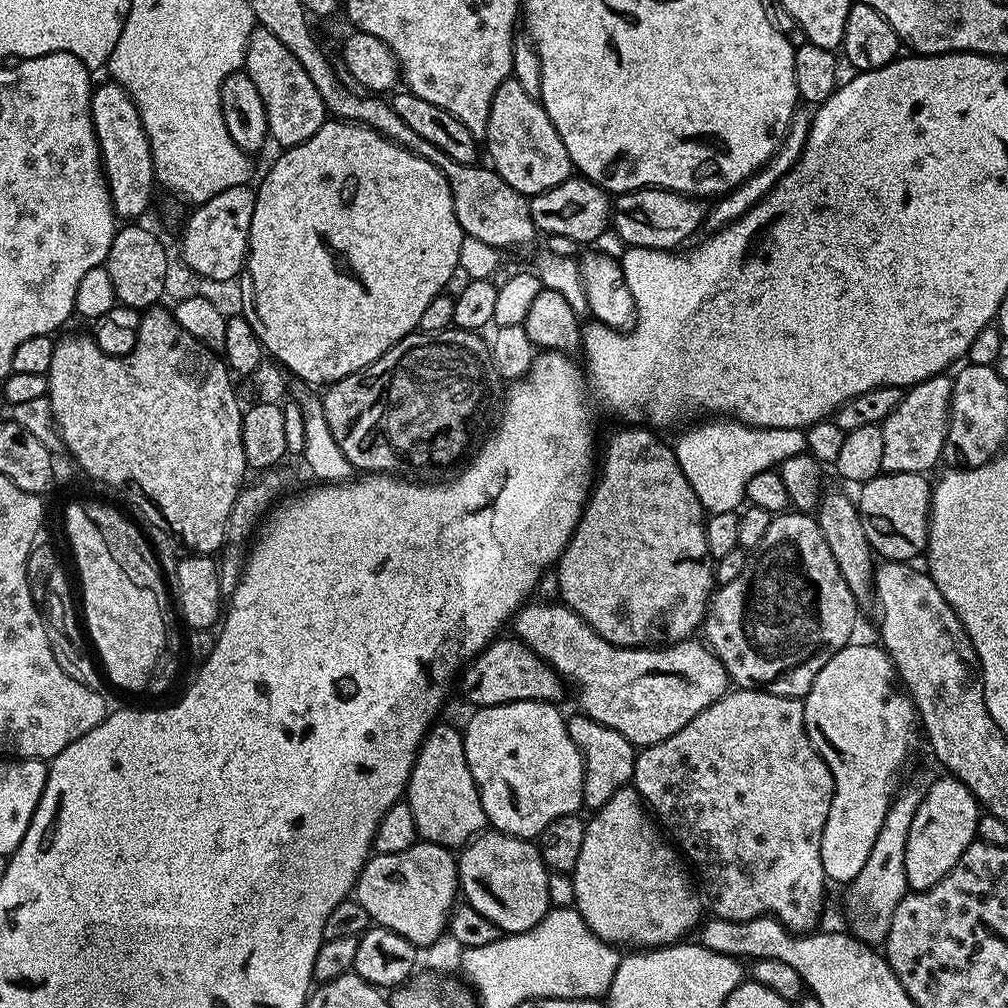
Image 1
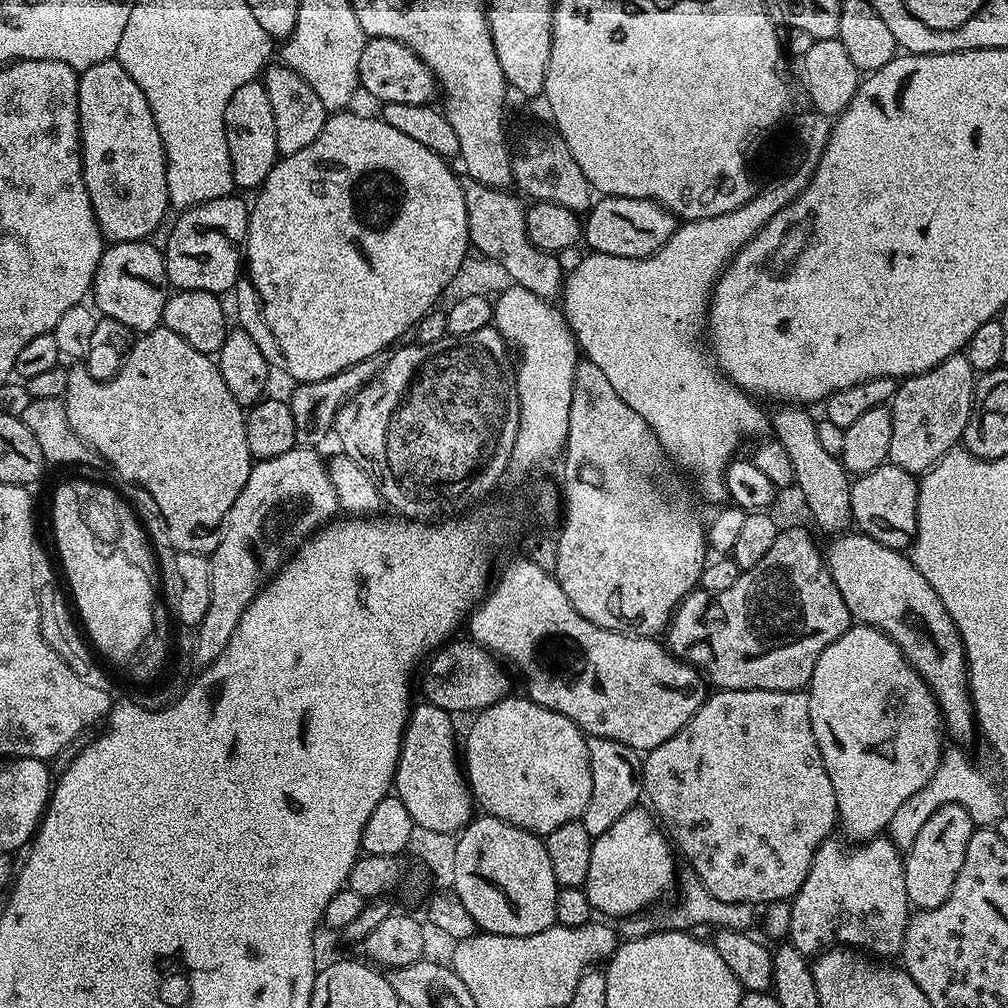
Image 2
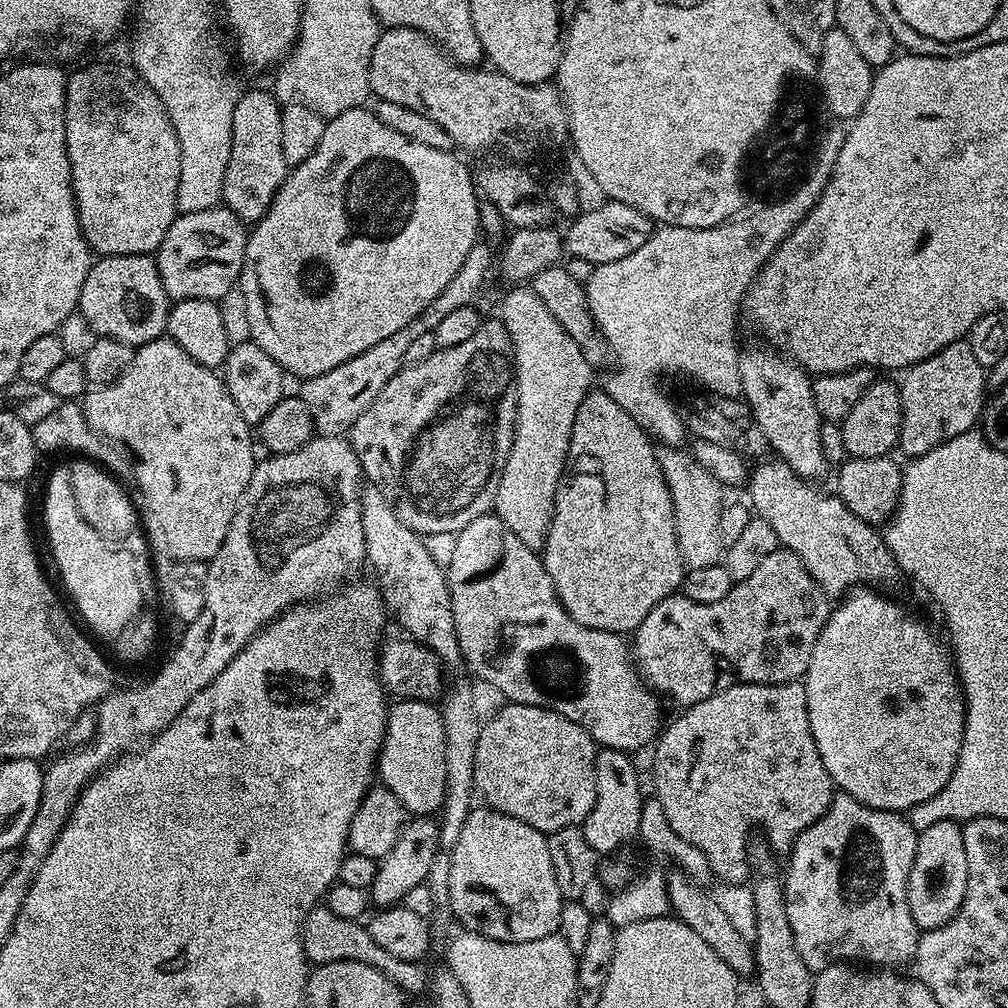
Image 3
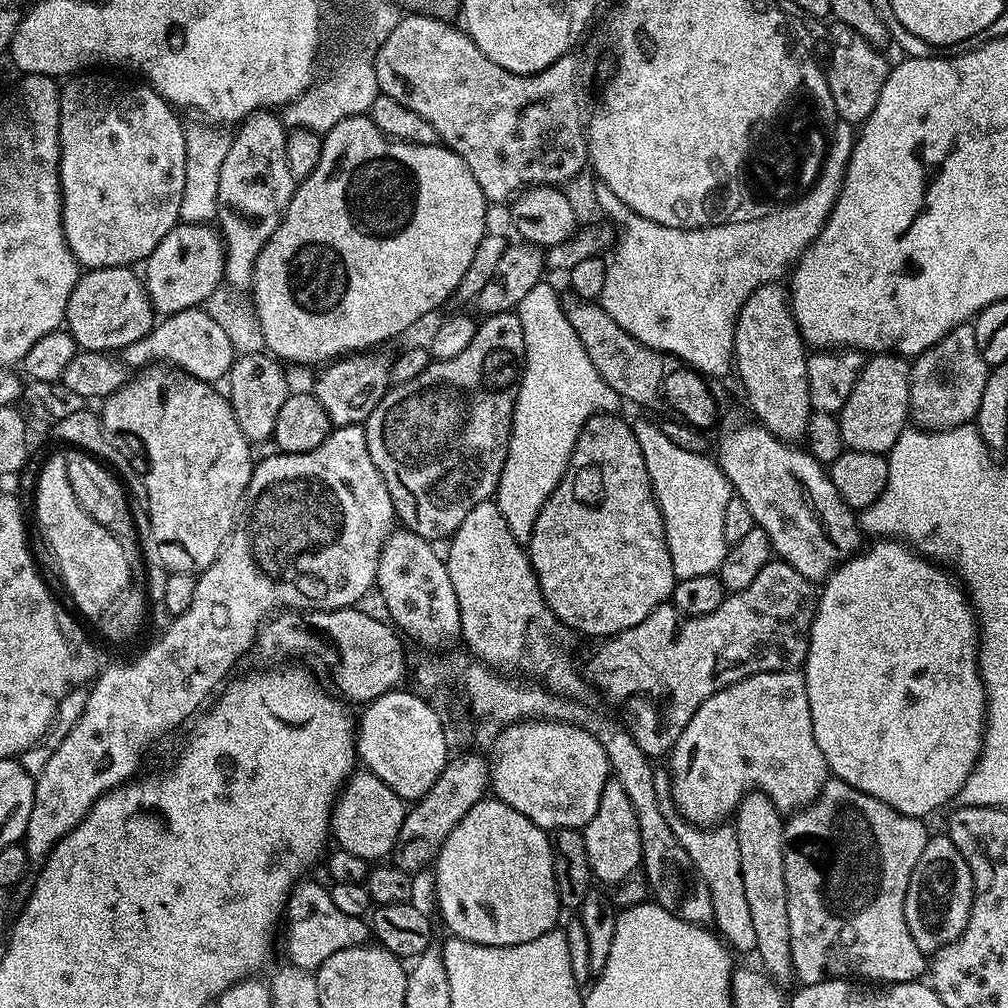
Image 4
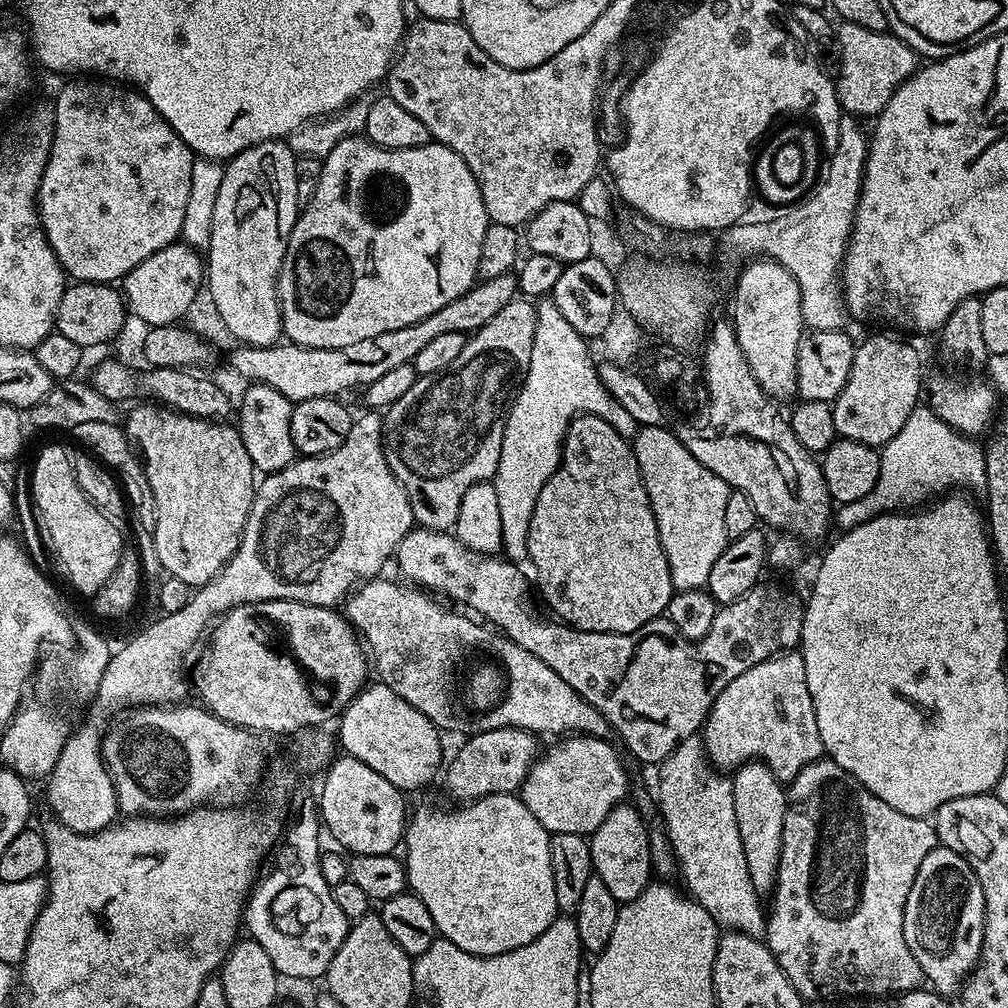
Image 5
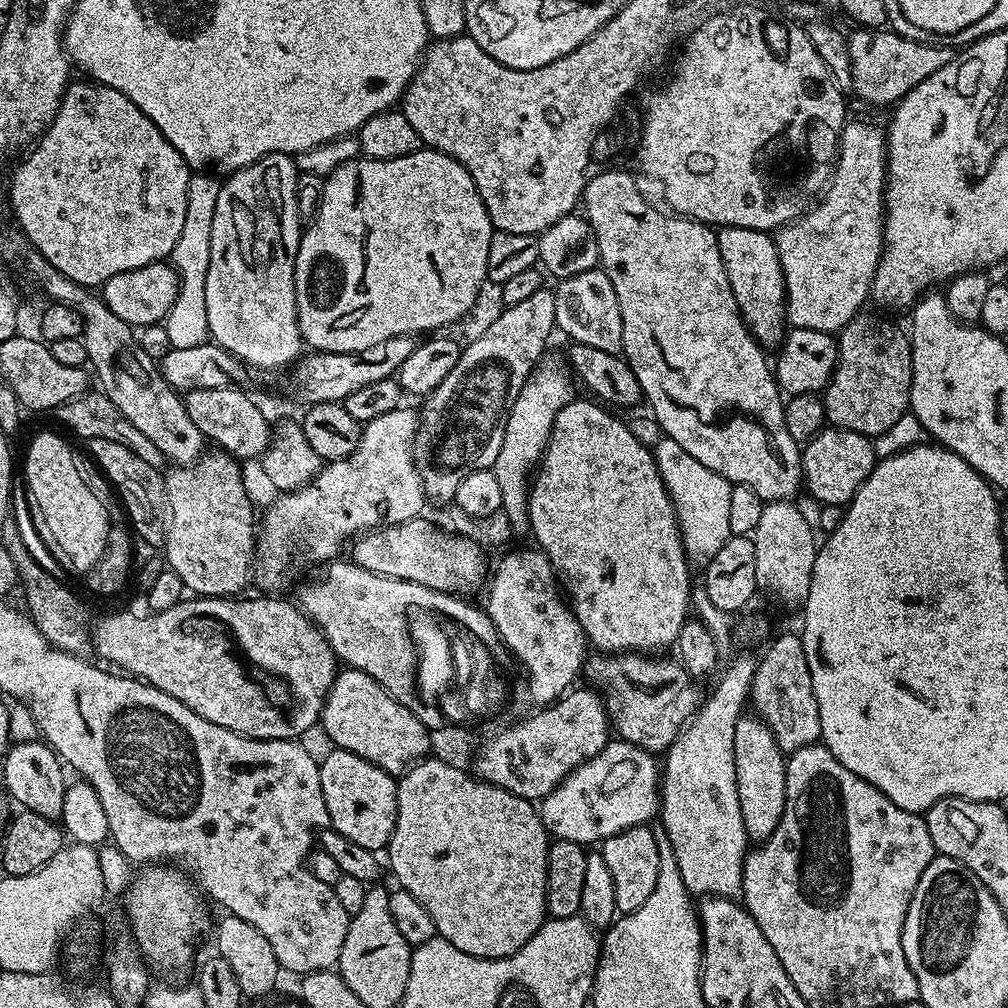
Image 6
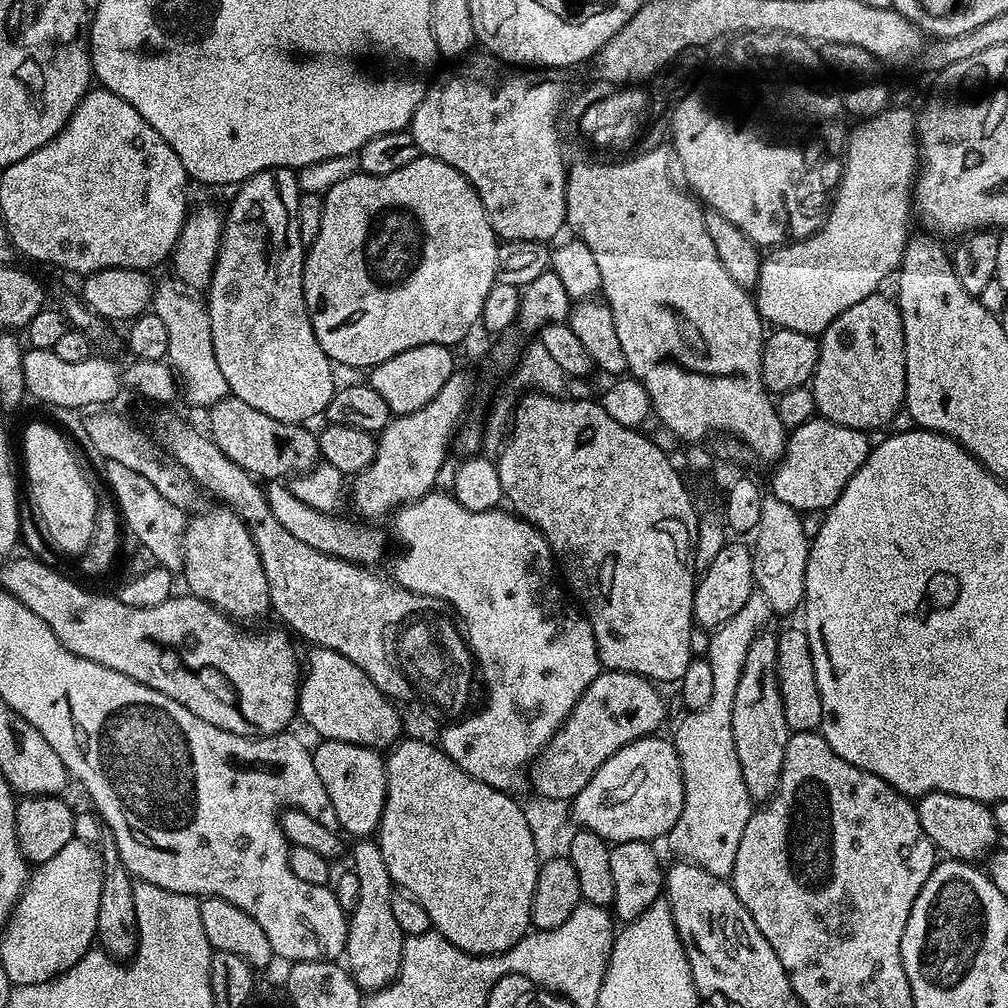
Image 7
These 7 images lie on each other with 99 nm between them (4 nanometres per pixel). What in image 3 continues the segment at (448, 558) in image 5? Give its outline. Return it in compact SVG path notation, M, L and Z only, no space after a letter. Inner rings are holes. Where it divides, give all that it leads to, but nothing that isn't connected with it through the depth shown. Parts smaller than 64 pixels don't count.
M781 546L754 569L754 574L750 574L750 578L735 581L730 592L718 602L703 604L692 601L690 597L683 594L673 594L662 598L662 602L658 602L658 606L654 606L654 610L650 610L650 614L646 614L644 621L635 630L634 659L640 675L644 677L648 687L659 693L661 697L669 696L674 703L680 704L679 706L691 706L702 702L713 696L715 692L726 690L731 684L791 684L807 677L814 646L818 642L829 616L832 615L832 609L833 605L830 603L828 593L821 590L818 582L814 582L814 578L802 564L802 558L798 558L798 554L789 552L787 548Z

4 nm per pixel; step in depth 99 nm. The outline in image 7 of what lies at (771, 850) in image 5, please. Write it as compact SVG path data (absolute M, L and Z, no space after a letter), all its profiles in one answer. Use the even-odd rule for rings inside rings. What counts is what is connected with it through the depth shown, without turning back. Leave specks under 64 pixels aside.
M761 631L750 642L746 666L742 666L742 678L738 678L738 691L734 693L732 719L734 750L738 750L738 766L742 766L742 782L746 782L748 797L754 802L767 802L778 790L790 735L776 681L776 636L767 631Z

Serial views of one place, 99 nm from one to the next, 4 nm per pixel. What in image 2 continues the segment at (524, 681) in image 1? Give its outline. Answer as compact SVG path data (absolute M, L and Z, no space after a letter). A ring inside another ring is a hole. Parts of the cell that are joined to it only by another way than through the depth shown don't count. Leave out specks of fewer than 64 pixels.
M453 639L427 657L420 688L424 691L423 699L429 704L453 714L475 714L509 695L513 691L512 680L508 677L509 669L497 657L481 644L463 639Z

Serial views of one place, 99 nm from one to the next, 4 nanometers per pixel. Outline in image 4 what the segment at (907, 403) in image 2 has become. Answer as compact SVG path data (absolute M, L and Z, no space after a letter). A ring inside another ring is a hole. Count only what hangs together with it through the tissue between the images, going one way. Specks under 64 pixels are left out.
M971 323L959 324L950 330L946 338L915 357L911 365L908 415L915 427L941 432L975 421L990 365L984 361L982 354L978 354L978 342L974 339Z

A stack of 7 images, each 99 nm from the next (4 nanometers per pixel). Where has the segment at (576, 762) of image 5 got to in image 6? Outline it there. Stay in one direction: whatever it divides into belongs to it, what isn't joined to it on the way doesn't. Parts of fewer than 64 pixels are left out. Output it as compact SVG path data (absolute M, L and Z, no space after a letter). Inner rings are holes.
M612 738L602 751L594 754L594 758L575 768L549 796L539 801L538 811L545 830L555 839L596 846L622 830L647 825L648 819L657 815L661 799L662 788L658 783L657 757L647 752L645 748L627 744L619 738Z

